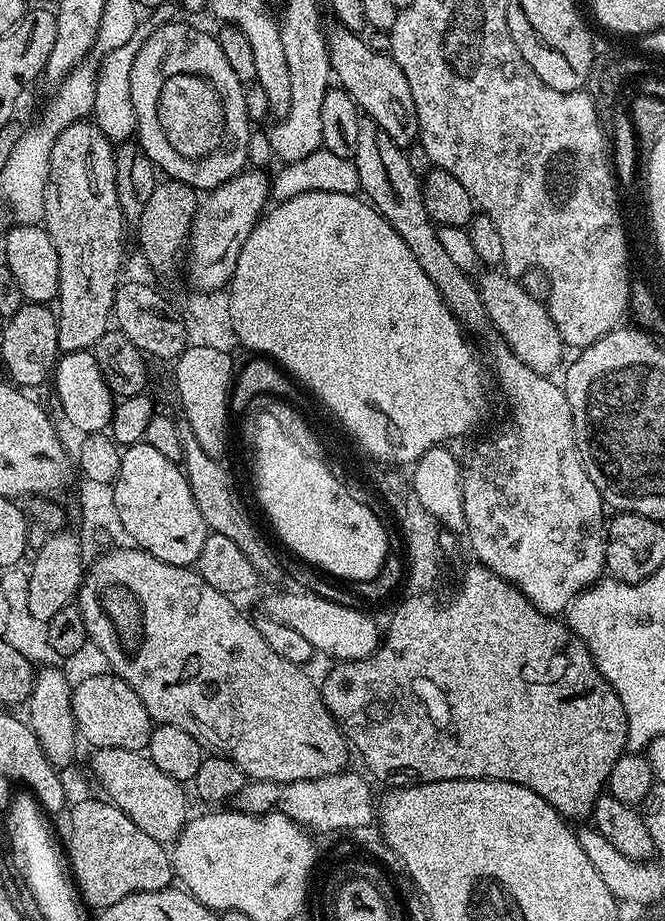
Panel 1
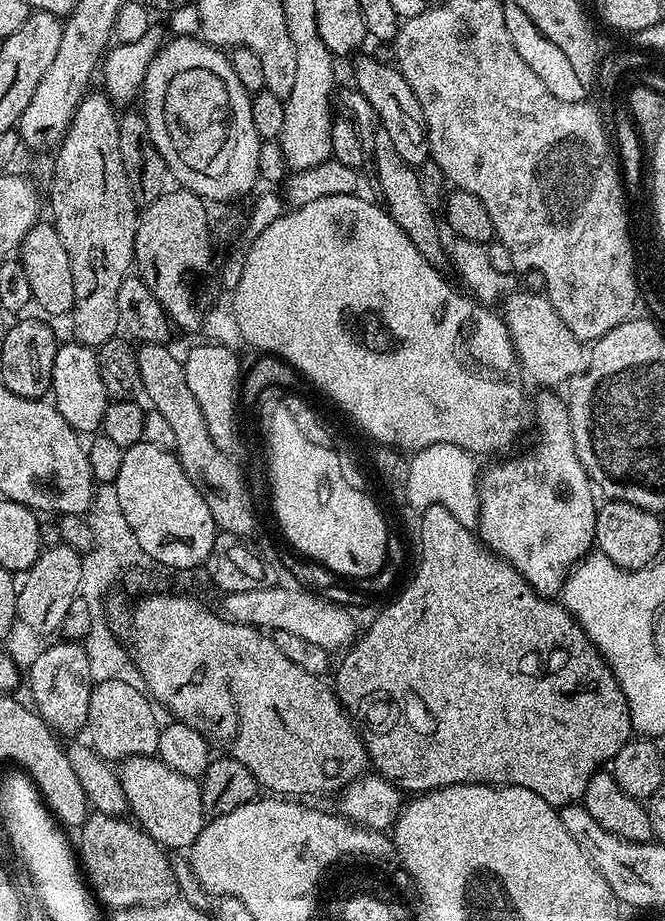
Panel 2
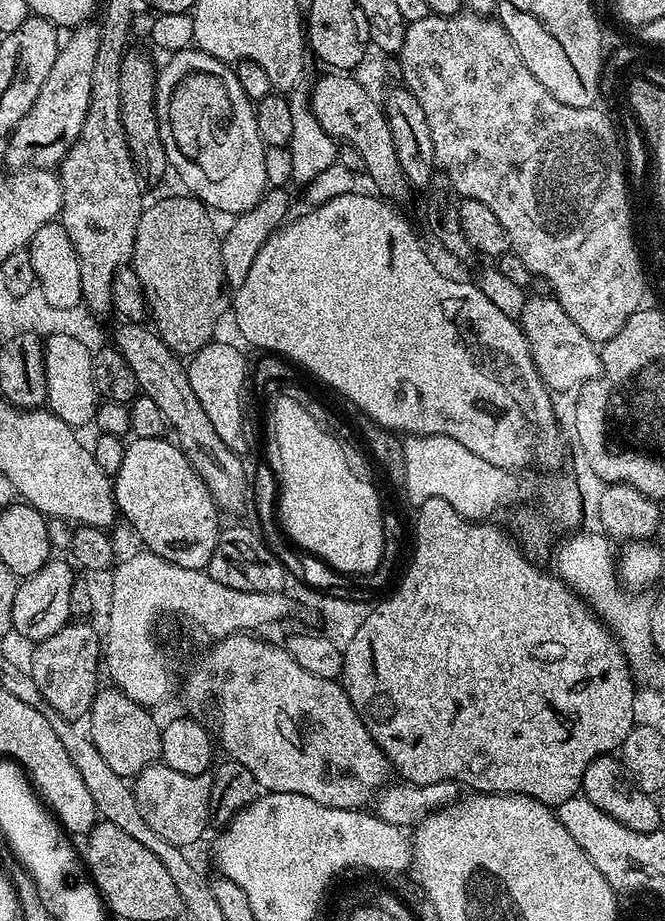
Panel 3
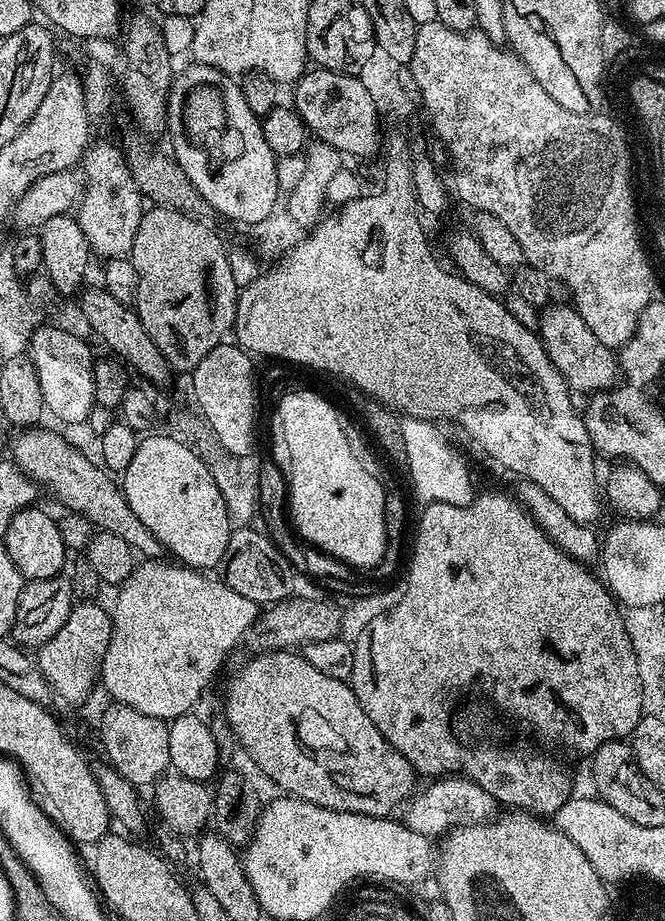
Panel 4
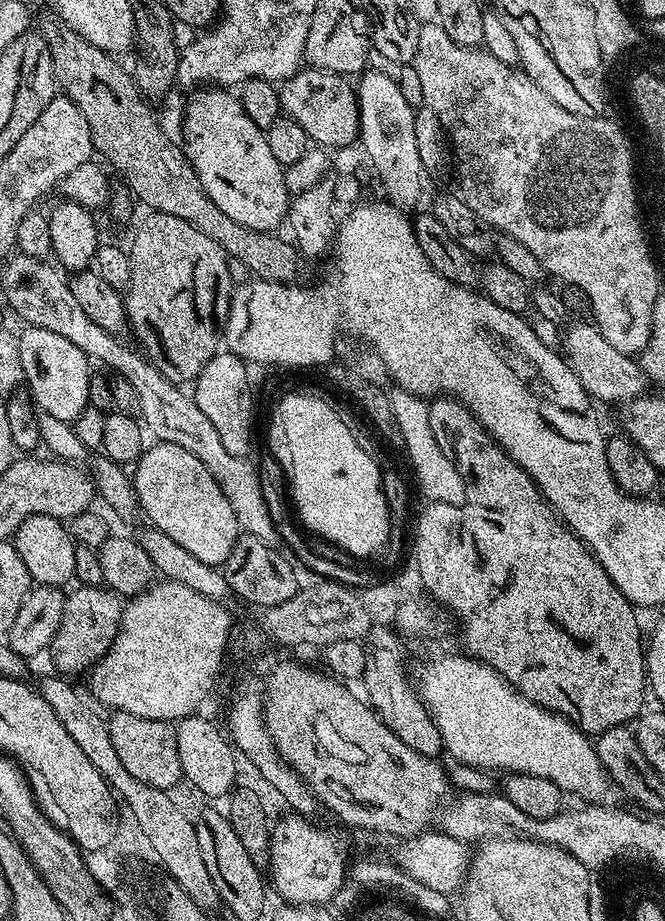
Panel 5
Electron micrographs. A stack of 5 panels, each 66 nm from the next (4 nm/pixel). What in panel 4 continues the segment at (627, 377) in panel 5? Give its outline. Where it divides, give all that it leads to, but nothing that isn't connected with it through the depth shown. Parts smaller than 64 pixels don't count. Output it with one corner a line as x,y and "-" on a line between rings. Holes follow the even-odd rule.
549,306
539,313
540,328
538,335
550,362
564,375
569,389
573,393
588,392
595,394
605,392
607,388
616,387
621,379
620,362
617,353
608,348
598,338
594,338
594,330
582,322
575,307
555,308

